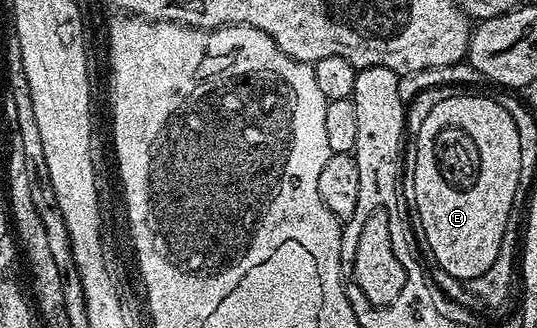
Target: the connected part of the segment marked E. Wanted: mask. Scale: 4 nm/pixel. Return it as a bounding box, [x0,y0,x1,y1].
[412,95,521,283]

